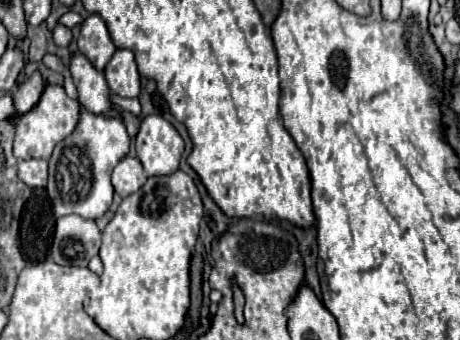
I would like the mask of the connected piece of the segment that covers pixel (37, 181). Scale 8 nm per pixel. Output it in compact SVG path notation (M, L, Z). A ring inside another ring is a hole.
M22 160L18 164L18 178L32 188L44 188L48 178L48 162L46 160Z

